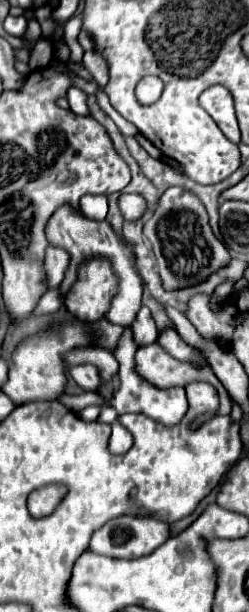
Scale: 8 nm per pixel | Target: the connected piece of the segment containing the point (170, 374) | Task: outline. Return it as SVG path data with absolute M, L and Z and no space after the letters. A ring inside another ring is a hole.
M157 342L149 346L137 348L135 356L137 372L141 378L145 378L149 384L157 388L171 388L171 386L187 386L189 382L207 382L211 384L219 394L219 408L217 414L225 416L231 412L231 400L223 384L217 380L217 376L211 372L211 368L197 368L185 362L175 360L171 354L167 354Z

